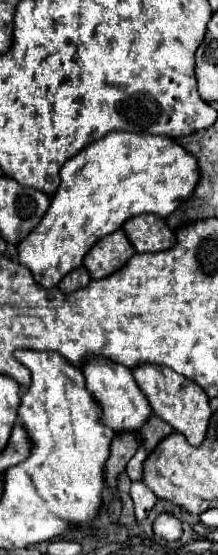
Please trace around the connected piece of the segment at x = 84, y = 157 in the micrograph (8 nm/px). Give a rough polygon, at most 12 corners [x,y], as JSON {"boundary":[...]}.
{"boundary":[[109,132],[17,248],[43,288],[129,218],[193,198],[173,138]]}

